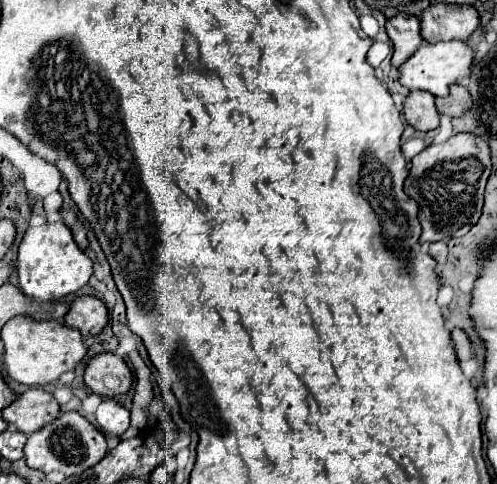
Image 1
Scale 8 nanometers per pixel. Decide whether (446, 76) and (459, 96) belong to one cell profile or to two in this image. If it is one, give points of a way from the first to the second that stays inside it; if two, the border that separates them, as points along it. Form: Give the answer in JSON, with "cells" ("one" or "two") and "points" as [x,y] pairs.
{"cells":"two","points":[[435,97],[448,97],[450,95],[451,87],[459,83]]}

